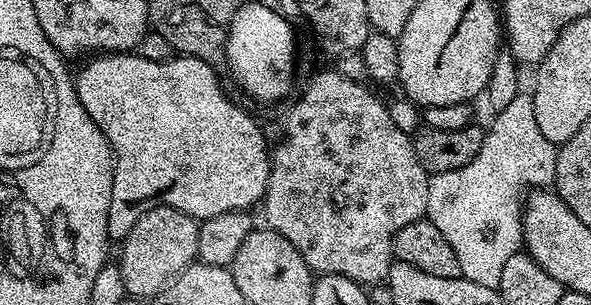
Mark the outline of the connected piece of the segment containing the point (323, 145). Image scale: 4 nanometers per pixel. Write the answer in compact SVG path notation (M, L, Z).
M336 70L321 72L318 76L313 76L309 80L309 85L301 92L301 97L293 104L293 109L289 112L289 117L285 120L285 137L278 142L277 148L272 149L269 161L269 181L265 187L263 205L265 204L264 223L272 228L274 232L283 234L295 250L307 262L307 266L317 274L326 276L342 276L351 278L362 286L372 286L380 284L388 277L389 268L394 264L393 236L403 226L411 222L422 219L427 213L427 190L429 189L430 173L419 166L419 158L415 158L415 150L410 133L404 132L399 125L393 121L391 113L385 109L385 104L377 96L372 96L368 92L366 85L359 81L352 81Z

